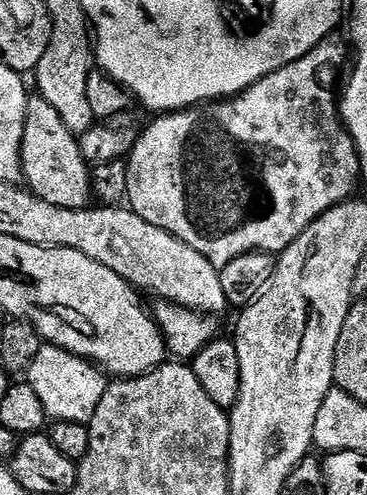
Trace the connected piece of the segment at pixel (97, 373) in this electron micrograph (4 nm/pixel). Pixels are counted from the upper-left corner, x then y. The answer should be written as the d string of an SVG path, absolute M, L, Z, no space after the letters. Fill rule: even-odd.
M44 344L31 361L31 366L25 372L25 380L37 392L41 404L45 404L48 419L56 422L91 421L97 404L101 404L101 396L105 396L109 385L109 378L94 362L87 362L83 358L73 356L61 348Z

